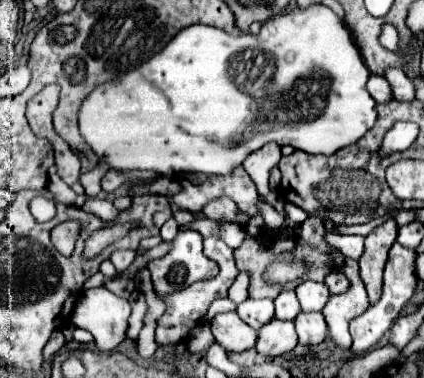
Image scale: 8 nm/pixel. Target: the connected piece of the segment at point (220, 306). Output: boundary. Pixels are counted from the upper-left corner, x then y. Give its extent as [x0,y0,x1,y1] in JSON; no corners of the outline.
[207,298,237,320]

